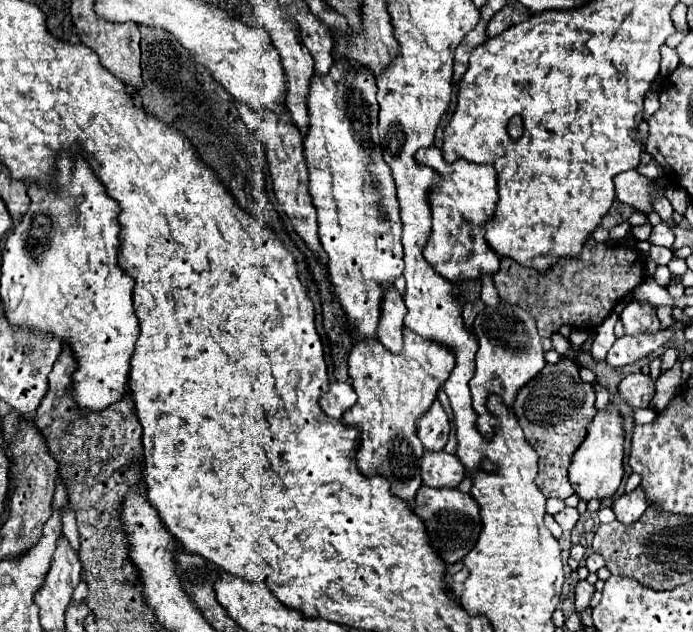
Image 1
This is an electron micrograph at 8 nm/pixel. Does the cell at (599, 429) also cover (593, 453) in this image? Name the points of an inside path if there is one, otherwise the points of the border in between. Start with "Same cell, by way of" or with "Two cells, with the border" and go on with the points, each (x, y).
Same cell, by way of (592, 441)

